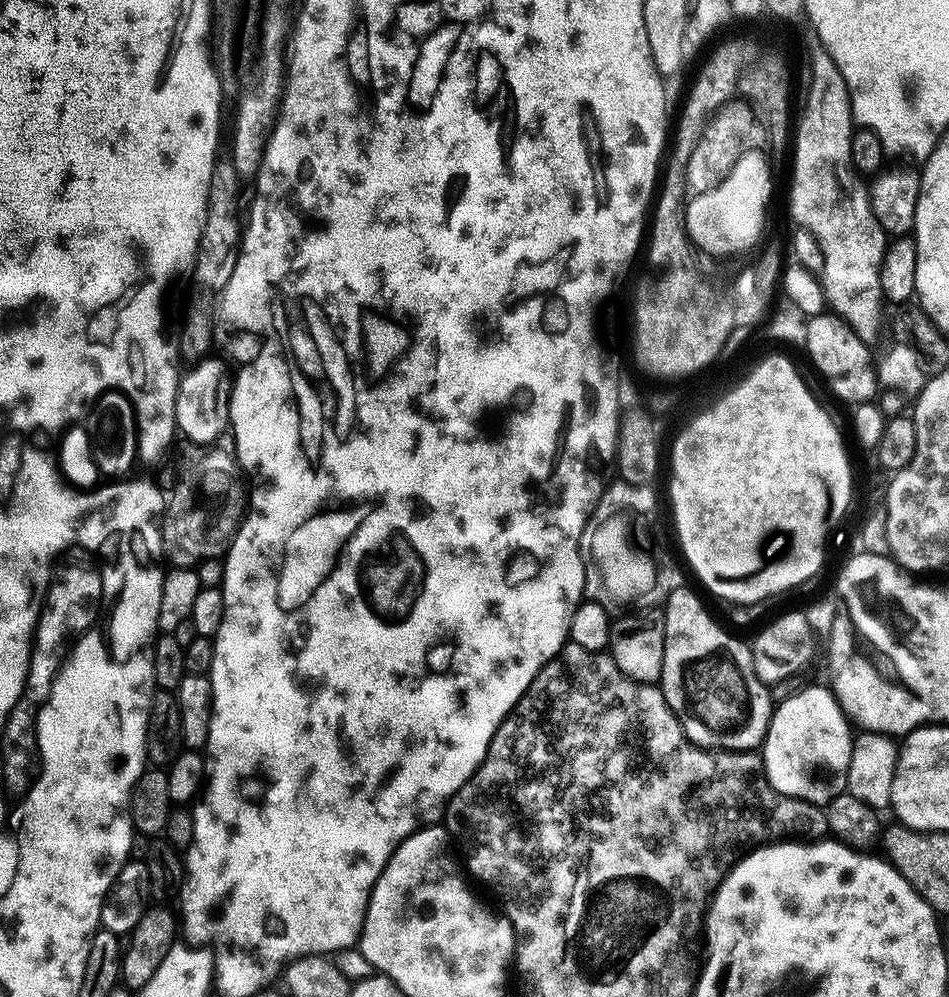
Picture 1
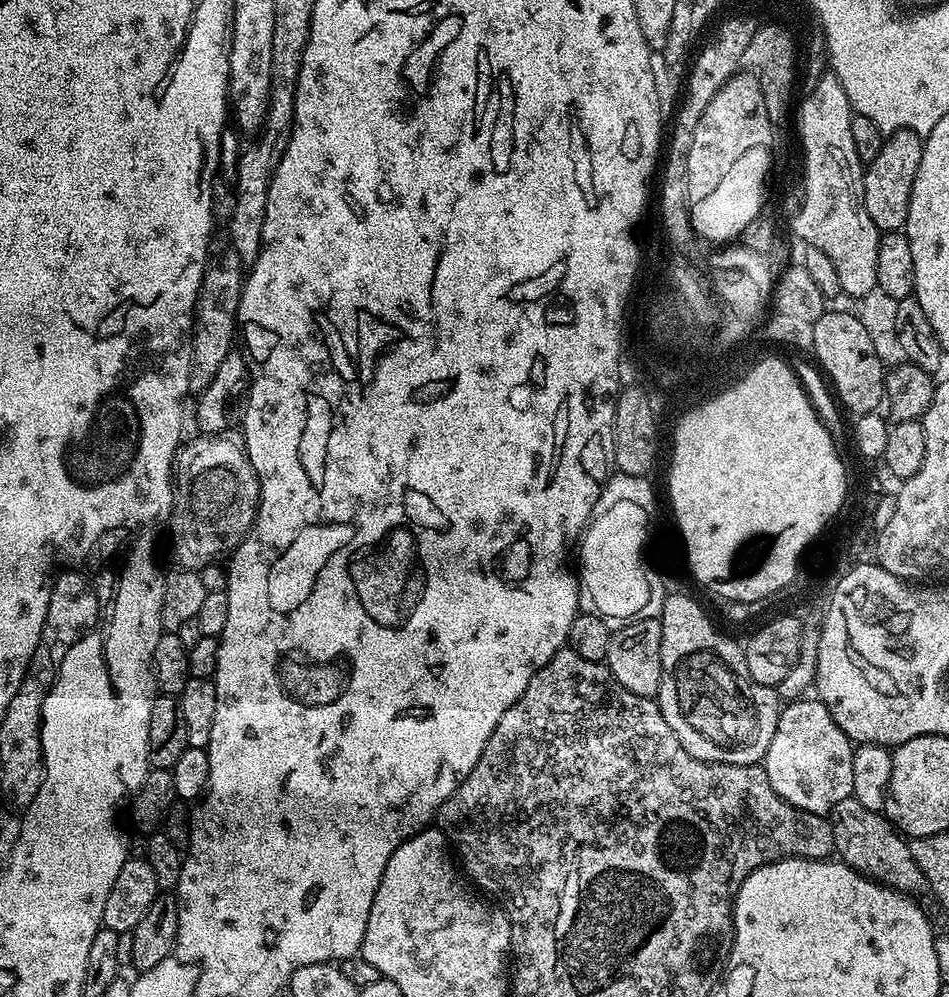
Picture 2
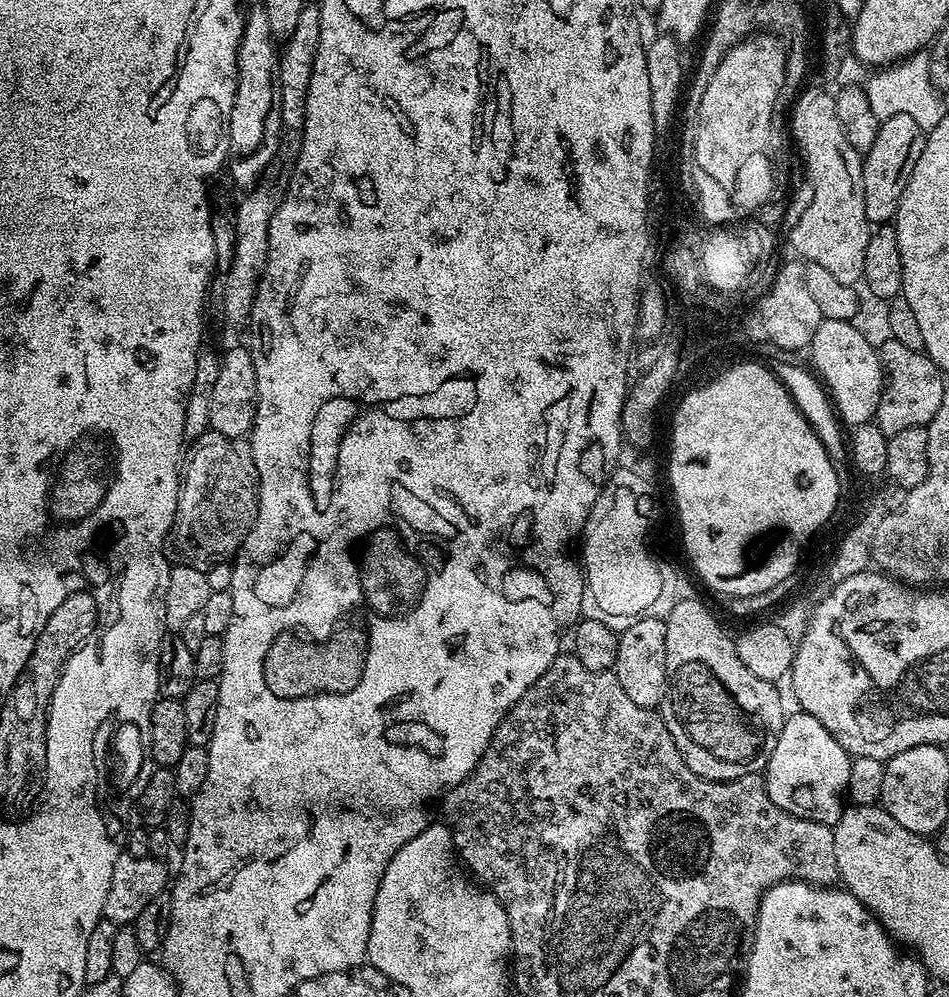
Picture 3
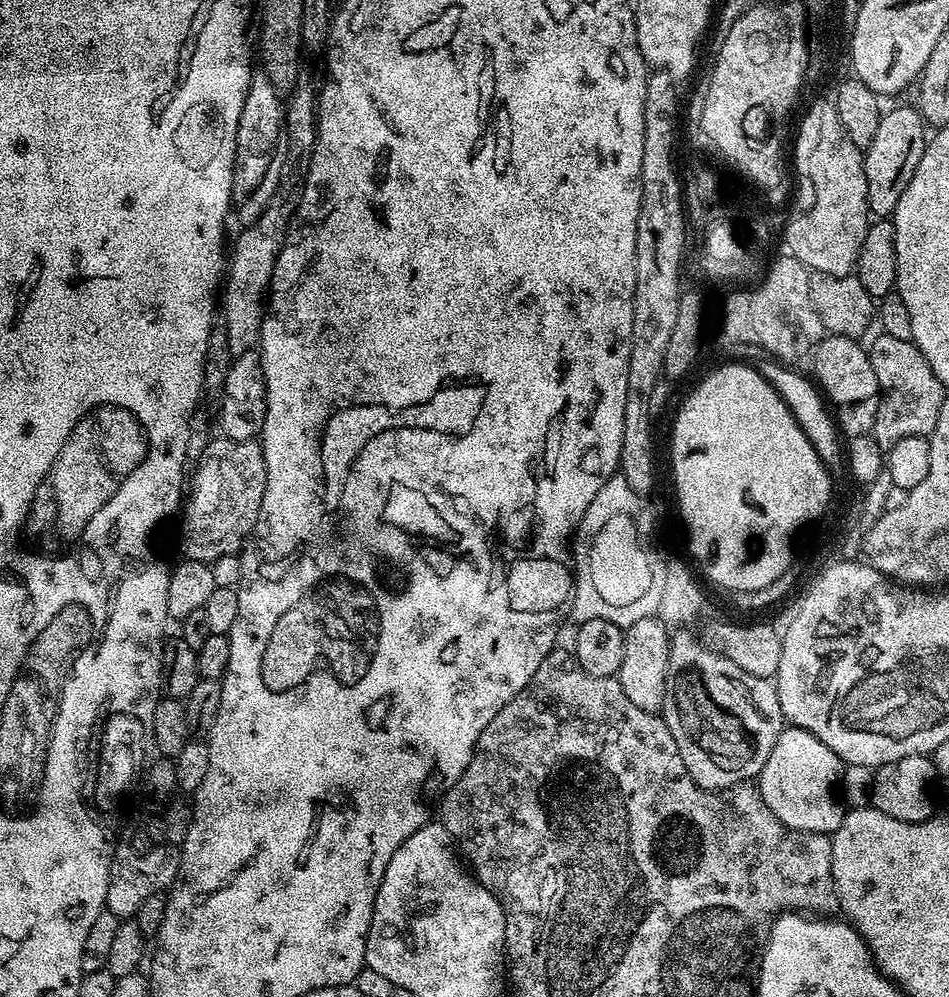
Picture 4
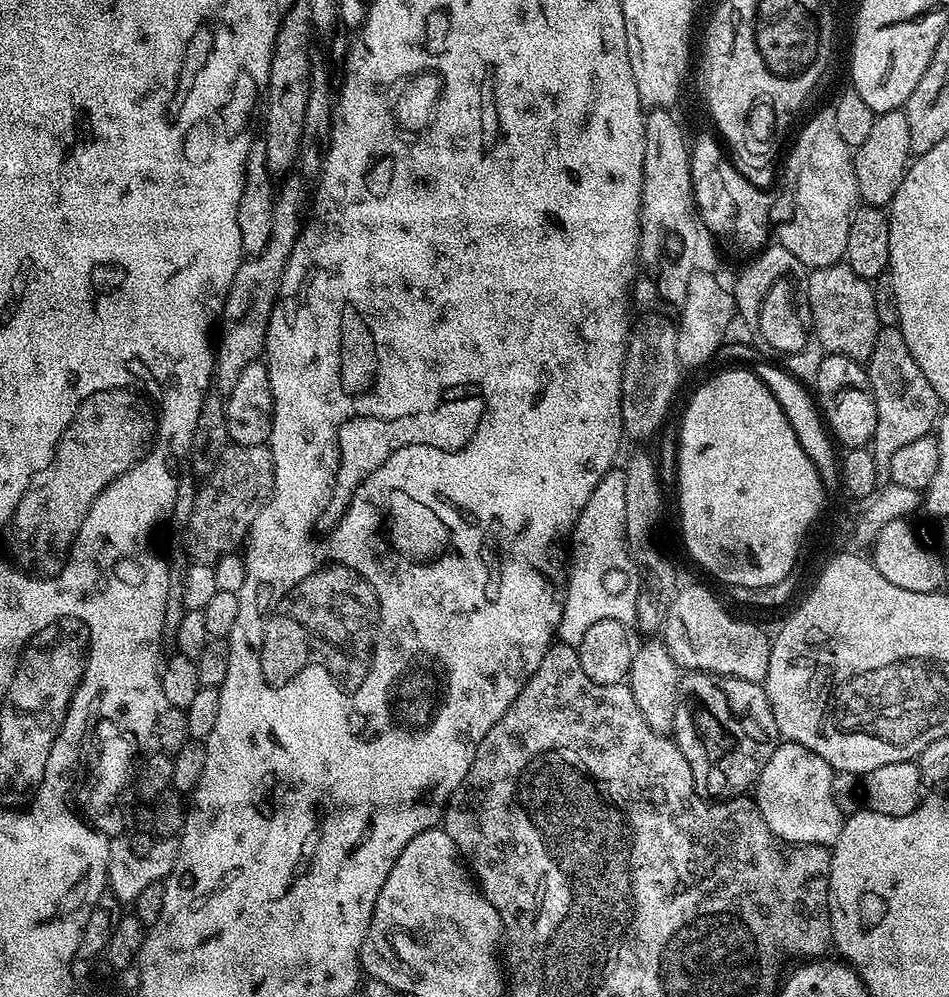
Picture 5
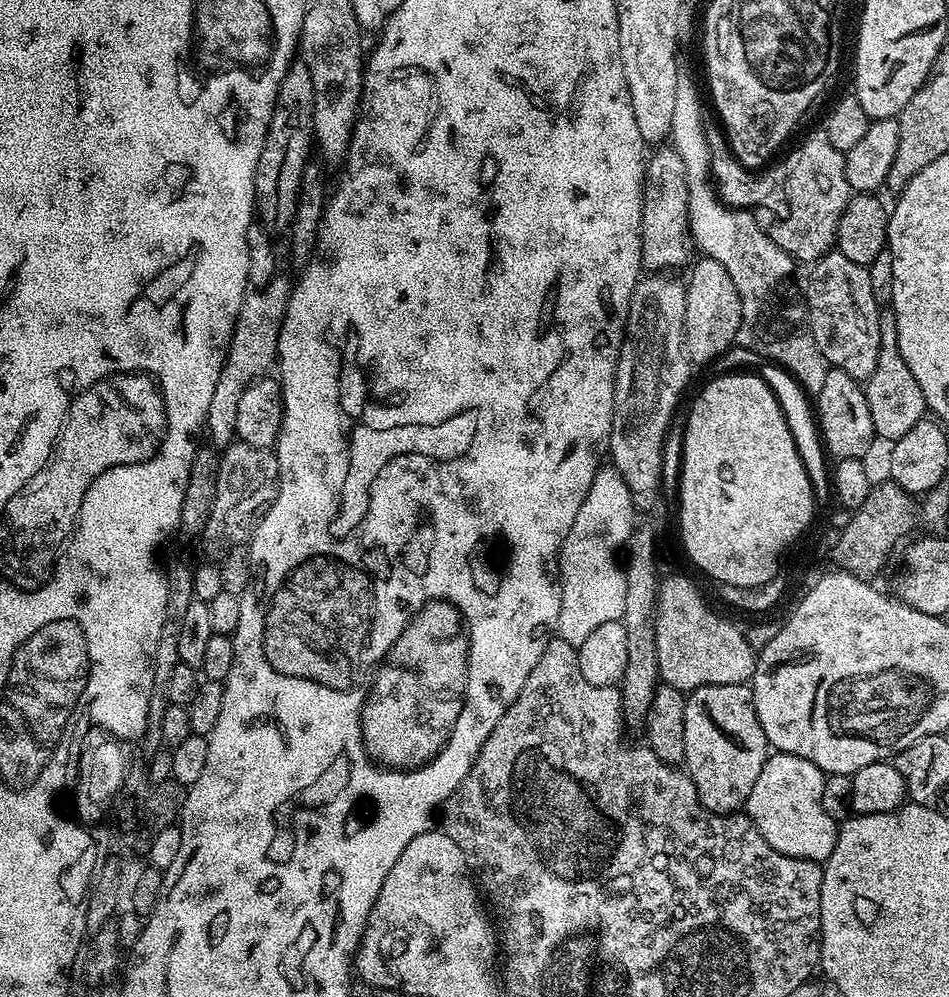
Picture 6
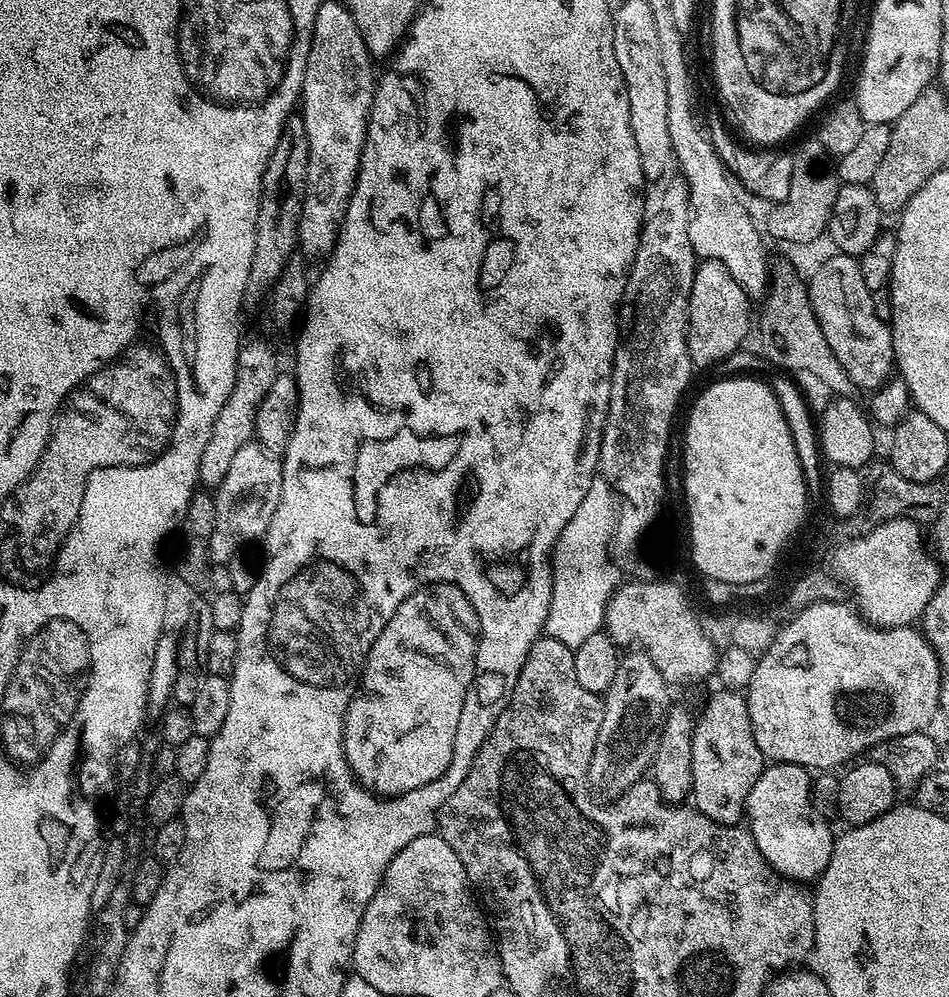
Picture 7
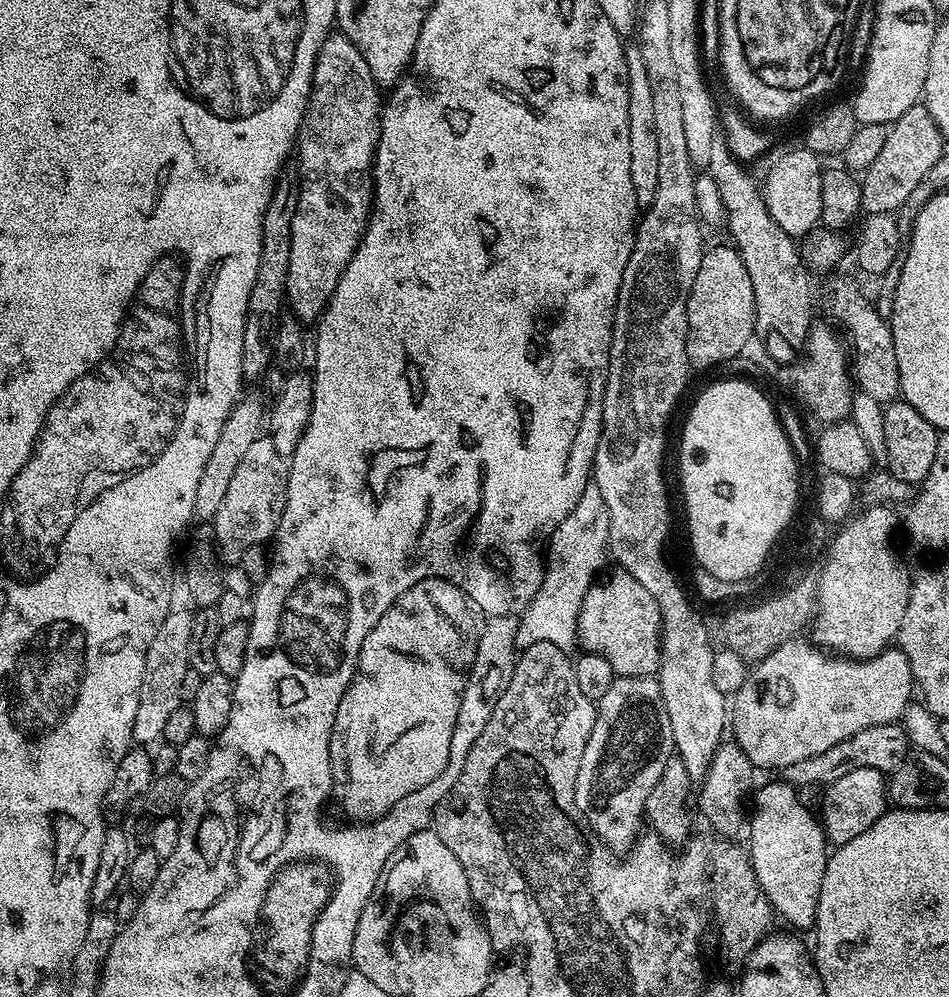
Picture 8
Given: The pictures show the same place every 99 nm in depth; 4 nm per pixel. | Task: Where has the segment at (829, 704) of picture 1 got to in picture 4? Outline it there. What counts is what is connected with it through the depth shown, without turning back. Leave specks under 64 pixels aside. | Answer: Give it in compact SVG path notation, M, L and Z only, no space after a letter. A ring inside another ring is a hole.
M788 726L780 733L774 750L770 750L770 758L766 758L766 766L760 771L758 777L758 787L760 796L766 802L766 806L770 806L774 818L778 818L787 828L803 832L831 834L838 830L845 813L837 793L836 796L832 793L832 787L835 784L837 787L841 780L842 762L834 754L834 750L830 750L830 746L818 742L818 738L814 738L814 734L801 728Z

